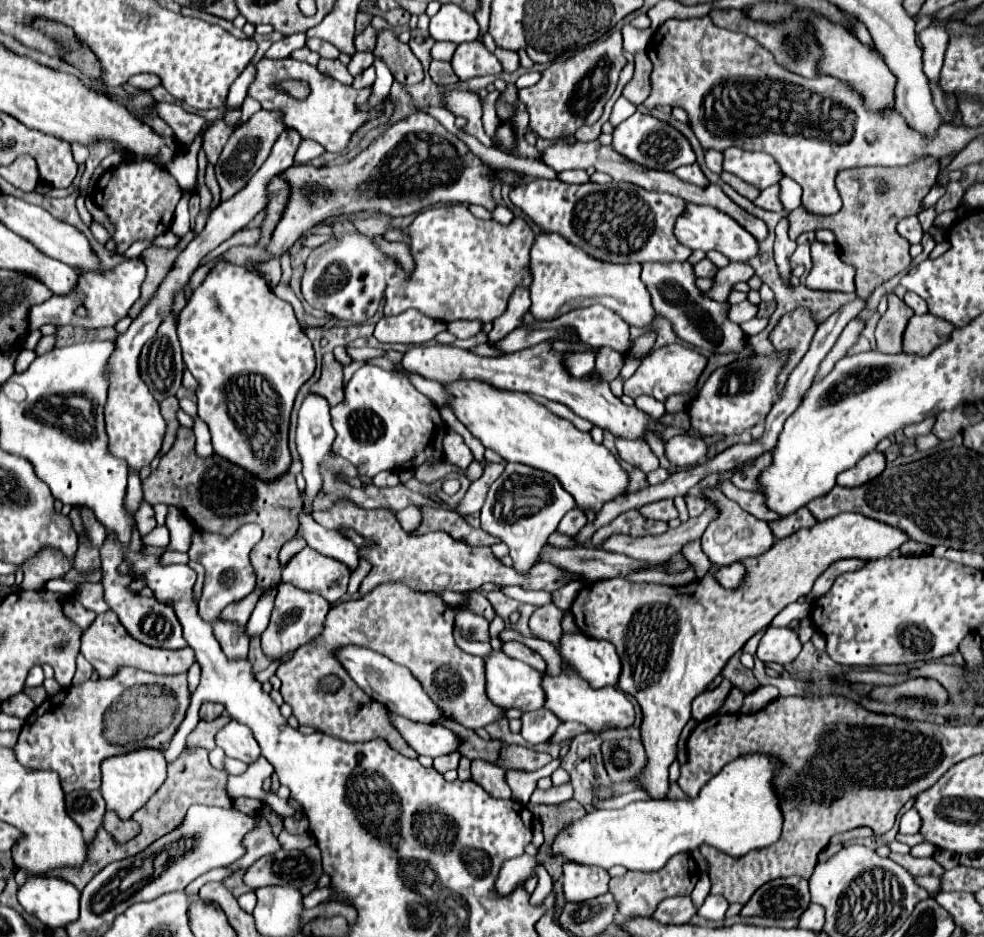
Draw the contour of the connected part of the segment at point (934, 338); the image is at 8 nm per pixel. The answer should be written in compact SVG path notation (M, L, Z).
M929 312L923 316L911 316L903 332L903 350L927 354L931 352L931 348L943 344L943 340L949 338L953 328L955 326L951 322L937 318Z

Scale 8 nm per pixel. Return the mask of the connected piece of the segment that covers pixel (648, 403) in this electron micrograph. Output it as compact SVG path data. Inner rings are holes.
M639 396L639 398L635 400L635 406L637 406L641 412L649 414L651 420L657 420L659 416L665 414L663 402L659 402L657 398L651 398L651 396Z

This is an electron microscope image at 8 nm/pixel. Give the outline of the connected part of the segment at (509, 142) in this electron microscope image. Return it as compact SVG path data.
M501 124L497 128L497 146L507 146L507 148L513 146L513 130L509 124Z

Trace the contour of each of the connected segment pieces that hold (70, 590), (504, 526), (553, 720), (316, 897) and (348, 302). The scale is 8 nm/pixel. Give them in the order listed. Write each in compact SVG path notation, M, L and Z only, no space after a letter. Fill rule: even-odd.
M53 579L48 581L45 586L45 590L58 592L65 595L73 595L76 592L77 585L73 582L67 582L62 579Z
M509 462L505 472L489 488L485 506L481 508L481 528L505 542L511 550L509 556L515 572L527 574L537 564L539 552L543 544L547 544L547 538L557 530L559 520L573 508L575 502L571 500L571 494L563 490L555 476L525 464Z
M541 708L539 712L527 712L521 716L521 736L529 742L529 744L541 744L541 742L547 742L553 732L557 730L559 726L559 718L547 710L547 708Z
M331 884L329 886L325 886L325 888L317 888L317 890L313 890L311 894L307 894L303 900L303 904L305 904L305 908L313 908L313 906L317 906L319 902L323 902L323 900L327 900L327 898L331 898L331 896L339 896L337 892L333 892L333 888L331 888Z
M343 234L311 252L305 264L301 290L313 308L359 324L375 314L387 286L389 268L397 270L399 264L381 252L371 238L363 234Z

